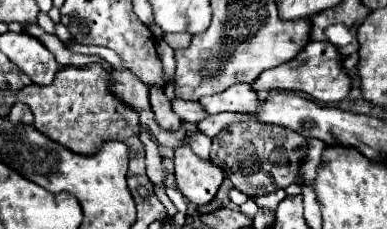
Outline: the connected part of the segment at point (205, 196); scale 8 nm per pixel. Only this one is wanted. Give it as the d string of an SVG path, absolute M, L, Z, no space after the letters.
M189 143L175 149L175 179L177 189L195 205L207 205L221 187L225 173L211 161L199 159Z

